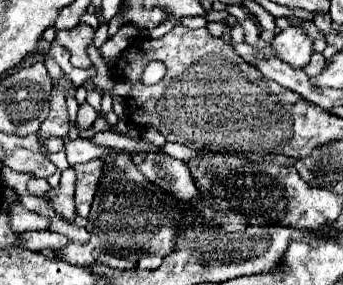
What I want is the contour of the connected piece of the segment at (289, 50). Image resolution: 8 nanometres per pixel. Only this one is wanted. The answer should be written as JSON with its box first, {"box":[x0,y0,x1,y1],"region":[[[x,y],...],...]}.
{"box":[271,24,315,68],"region":[[[291,24],[289,28],[281,30],[273,38],[271,46],[277,50],[277,58],[285,60],[293,68],[303,68],[315,52],[313,38],[309,38],[299,24]]]}

